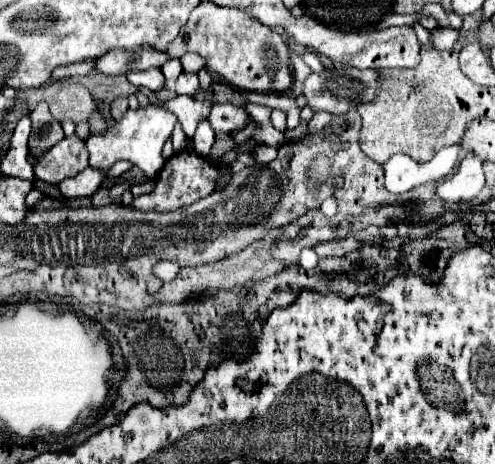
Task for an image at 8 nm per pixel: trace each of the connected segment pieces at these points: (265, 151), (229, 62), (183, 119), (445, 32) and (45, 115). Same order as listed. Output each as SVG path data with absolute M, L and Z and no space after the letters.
M266 144L256 146L254 152L252 152L252 158L254 158L256 164L268 164L268 162L272 162L276 158L276 148L274 146L266 146Z
M212 2L196 6L180 35L166 51L170 59L197 52L206 60L206 68L222 76L230 86L252 92L284 92L292 86L288 46L276 28L268 28L238 8L222 8Z
M208 94L202 102L190 98L190 96L178 96L178 98L174 98L174 100L168 100L164 108L176 114L178 122L180 122L182 128L186 130L186 136L192 138L192 136L194 136L194 130L196 130L196 126L198 126L198 122L208 118L212 106L214 106L214 100L212 100L210 94Z
M435 28L431 31L431 40L438 50L455 50L459 33L453 28Z
M34 110L30 112L30 120L32 120L32 132L28 150L34 158L40 158L40 154L46 154L54 144L58 144L64 138L64 132L60 122L56 122L50 112Z

